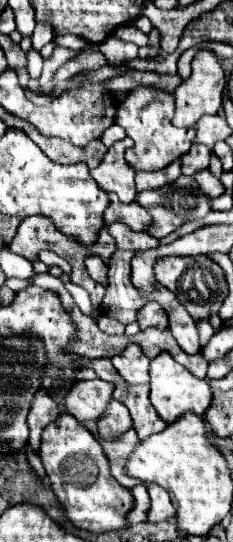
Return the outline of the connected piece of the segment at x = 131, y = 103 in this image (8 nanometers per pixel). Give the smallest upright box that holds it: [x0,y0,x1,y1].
[115,87,195,171]

